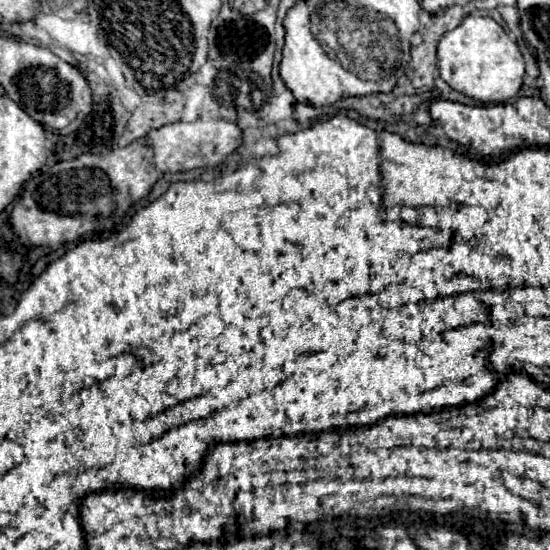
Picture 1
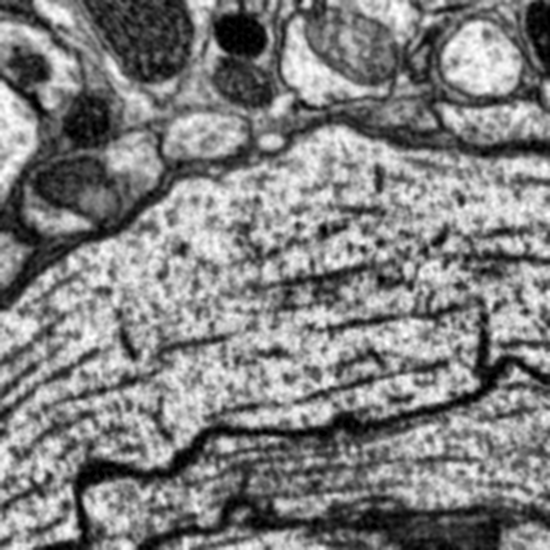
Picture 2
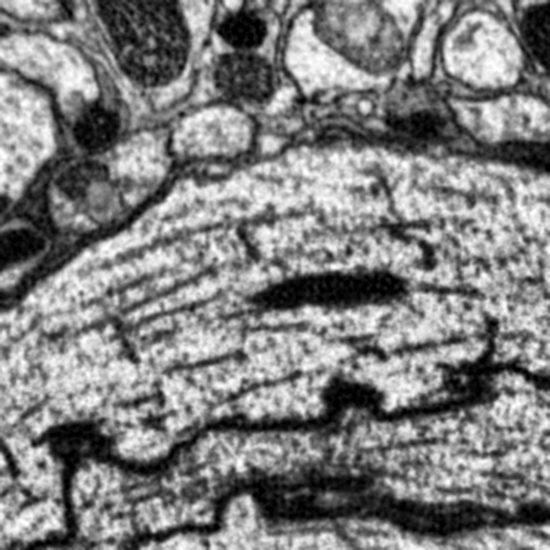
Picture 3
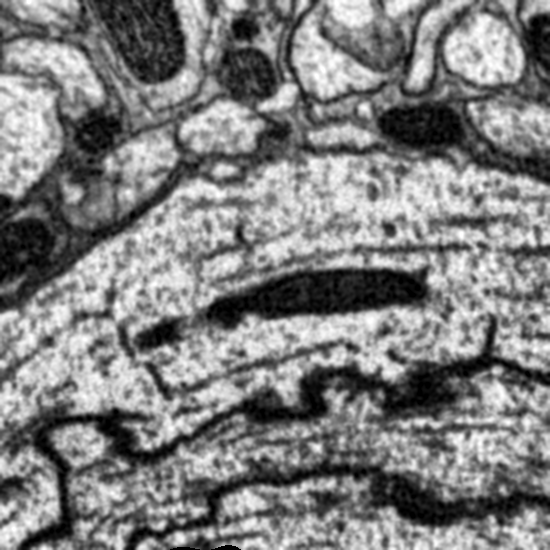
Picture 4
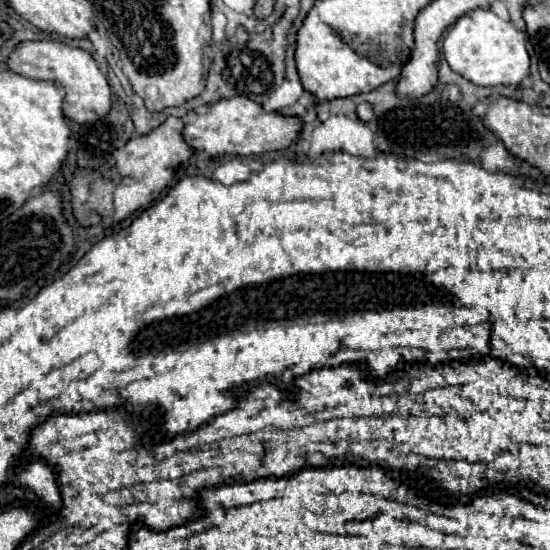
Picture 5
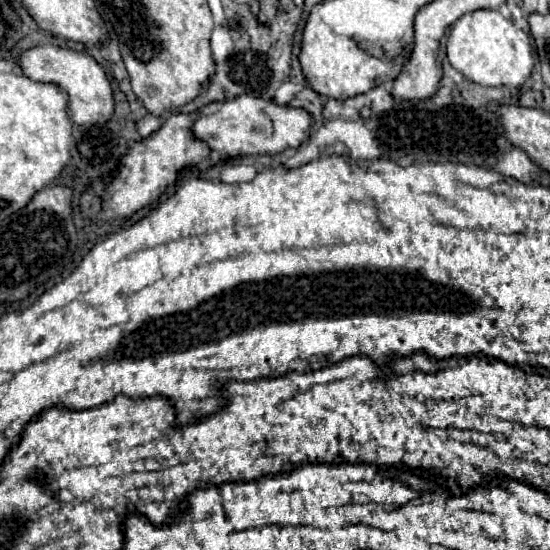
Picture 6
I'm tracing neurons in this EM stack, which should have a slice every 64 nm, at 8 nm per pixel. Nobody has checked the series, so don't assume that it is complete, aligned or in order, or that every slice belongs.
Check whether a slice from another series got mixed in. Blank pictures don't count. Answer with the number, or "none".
none

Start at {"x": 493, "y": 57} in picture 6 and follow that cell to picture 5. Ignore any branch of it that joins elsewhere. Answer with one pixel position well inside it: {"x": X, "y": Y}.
{"x": 483, "y": 48}

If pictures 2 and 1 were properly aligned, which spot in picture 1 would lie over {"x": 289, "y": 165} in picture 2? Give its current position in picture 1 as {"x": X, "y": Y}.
{"x": 288, "y": 172}

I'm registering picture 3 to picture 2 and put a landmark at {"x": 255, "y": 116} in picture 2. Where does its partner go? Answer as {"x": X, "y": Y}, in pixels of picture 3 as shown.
{"x": 252, "y": 114}

